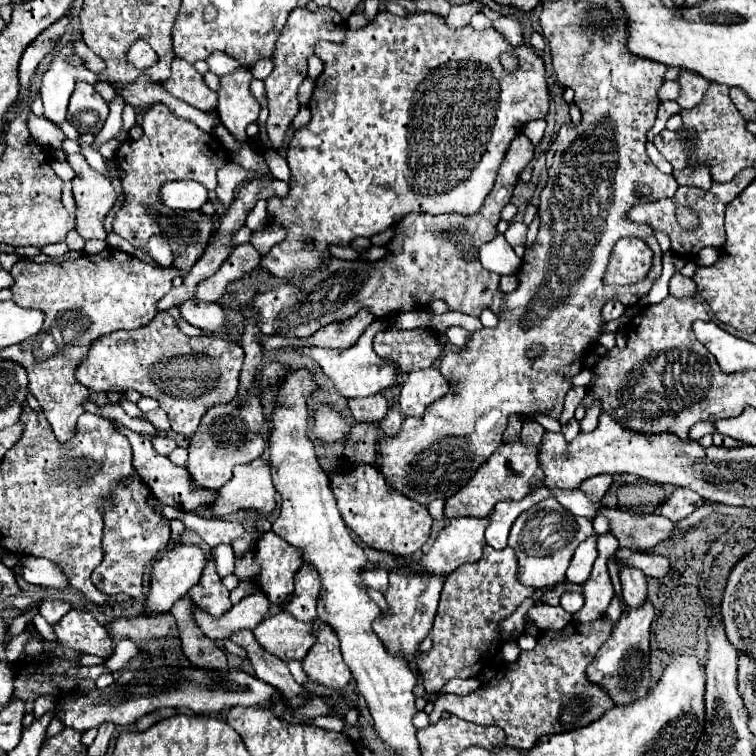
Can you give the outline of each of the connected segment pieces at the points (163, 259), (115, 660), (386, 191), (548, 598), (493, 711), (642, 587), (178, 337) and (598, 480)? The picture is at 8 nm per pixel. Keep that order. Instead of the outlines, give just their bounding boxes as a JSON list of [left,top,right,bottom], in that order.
[[146,235,172,268],[106,640,138,674],[256,12,550,284],[541,583,582,606],[430,618,614,750],[620,566,648,608],[76,312,244,436],[580,474,612,502]]

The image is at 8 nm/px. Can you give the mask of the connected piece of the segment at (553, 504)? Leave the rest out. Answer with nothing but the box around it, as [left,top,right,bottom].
[508,498,594,590]

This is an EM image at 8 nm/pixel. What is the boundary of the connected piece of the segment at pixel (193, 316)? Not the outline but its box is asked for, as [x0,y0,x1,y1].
[178,300,228,334]

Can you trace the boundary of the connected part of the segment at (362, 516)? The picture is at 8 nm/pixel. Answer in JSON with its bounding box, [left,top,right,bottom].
[330,464,432,556]

